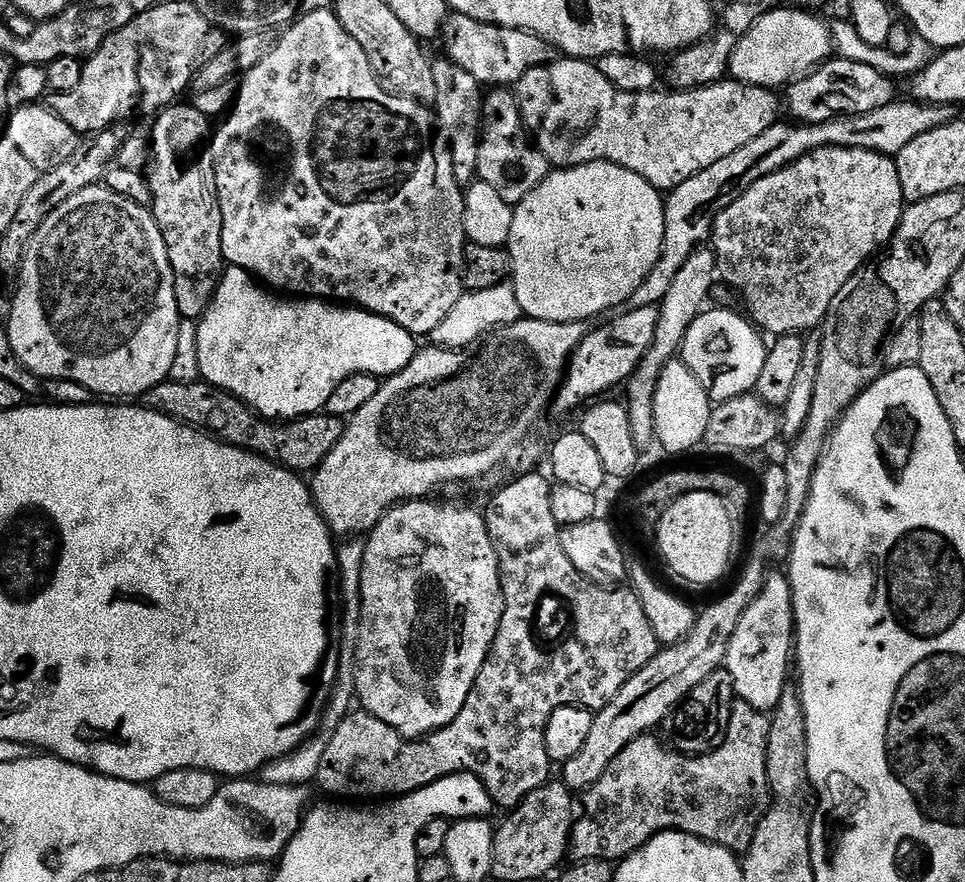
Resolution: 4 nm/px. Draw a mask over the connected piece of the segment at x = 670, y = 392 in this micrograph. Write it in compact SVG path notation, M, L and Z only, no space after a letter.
M683 359L671 360L658 378L658 390L654 394L654 426L659 447L668 452L688 452L703 441L706 426L710 426L710 414L714 402L698 382L698 378L684 364Z

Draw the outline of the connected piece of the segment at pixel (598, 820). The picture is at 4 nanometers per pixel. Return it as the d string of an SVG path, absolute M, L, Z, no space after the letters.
M752 712L752 728L733 726L728 729L720 748L703 754L685 754L669 746L656 734L645 734L634 738L606 766L606 774L584 789L584 813L572 825L570 856L573 861L606 860L619 862L634 854L646 842L663 832L685 832L717 844L737 854L747 853L754 842L754 834L764 821L770 807L770 789L766 770L766 746L770 738L771 719L765 713Z

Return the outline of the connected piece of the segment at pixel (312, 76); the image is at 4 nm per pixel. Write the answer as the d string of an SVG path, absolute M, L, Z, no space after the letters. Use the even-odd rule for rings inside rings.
M332 8L303 13L295 23L283 29L282 35L272 45L270 54L266 54L258 66L243 73L236 99L222 123L224 125L215 129L212 138L212 161L216 167L216 193L222 210L222 250L225 261L231 267L246 270L269 289L296 298L343 302L348 306L363 308L365 312L373 312L375 316L384 316L417 338L431 337L432 331L442 326L442 318L454 310L454 302L458 302L458 298L466 291L465 189L454 178L448 137L444 135L431 107L397 96L380 83L376 71L370 66L370 58L366 58L366 50L362 50L362 46L358 46L358 42L346 34Z

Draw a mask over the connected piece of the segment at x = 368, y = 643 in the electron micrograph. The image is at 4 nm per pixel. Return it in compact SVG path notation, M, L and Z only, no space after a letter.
M421 498L395 504L378 522L378 526L374 526L372 531L367 533L362 560L361 633L358 634L356 643L354 696L357 701L360 699L359 707L363 711L386 722L386 726L396 731L397 737L405 740L419 740L431 732L438 731L439 728L445 728L447 724L454 722L454 718L458 718L486 662L504 613L504 595L500 585L500 559L488 533L487 519L481 513L479 516L472 508L455 508L452 504L435 504L434 501L435 499L432 498Z

